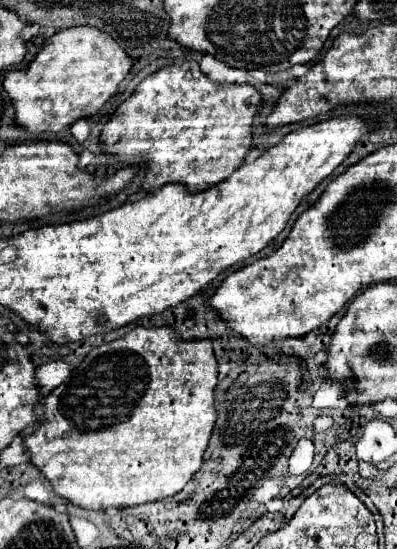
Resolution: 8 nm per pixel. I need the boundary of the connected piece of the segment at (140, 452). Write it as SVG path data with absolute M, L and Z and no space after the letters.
M135 326L123 338L93 348L85 356L85 360L71 372L71 376L45 398L45 422L41 422L39 428L31 436L25 438L25 446L31 454L31 462L53 484L55 492L61 498L73 502L75 506L81 506L87 510L105 510L111 506L127 508L127 506L163 500L183 490L183 486L193 478L193 474L203 464L203 454L209 446L215 420L217 420L215 388L217 388L217 360L211 348L211 340L183 340L173 326L151 326L151 328Z

